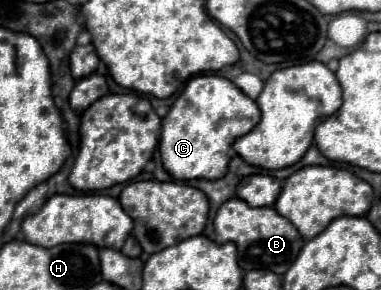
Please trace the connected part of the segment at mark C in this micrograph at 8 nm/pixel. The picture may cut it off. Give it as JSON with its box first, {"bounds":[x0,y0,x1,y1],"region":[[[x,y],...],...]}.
{"bounds":[159,74,261,180],"region":[[[201,74],[193,76],[179,98],[173,102],[171,110],[163,118],[163,130],[161,130],[161,144],[159,152],[163,158],[163,168],[177,180],[193,180],[193,178],[207,178],[207,180],[219,180],[227,174],[229,164],[229,150],[231,144],[241,136],[253,130],[261,118],[259,106],[255,100],[251,100],[245,92],[241,92],[233,82],[229,82],[223,76],[215,74]]]}

